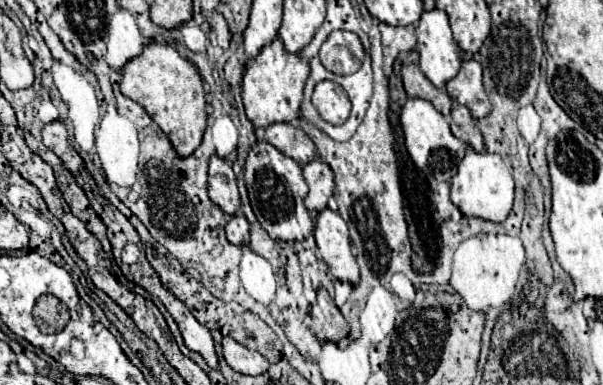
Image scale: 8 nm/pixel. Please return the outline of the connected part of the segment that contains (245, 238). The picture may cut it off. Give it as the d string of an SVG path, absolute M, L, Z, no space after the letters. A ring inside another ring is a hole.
M242 213L234 215L234 217L228 221L228 225L226 225L226 235L228 235L228 241L230 241L232 245L242 247L242 245L248 245L248 243L250 243L248 221L246 221L246 217L244 217Z

